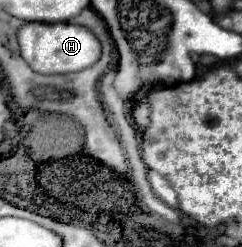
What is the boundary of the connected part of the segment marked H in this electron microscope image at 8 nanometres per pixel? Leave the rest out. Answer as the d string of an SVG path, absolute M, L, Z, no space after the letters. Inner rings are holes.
M30 22L30 24L24 24L18 30L18 42L20 42L22 58L38 74L78 72L82 68L90 68L102 56L102 44L98 42L98 38L94 38L94 34L90 34L90 30L86 30L84 26L68 24L68 22L52 22L52 24Z

